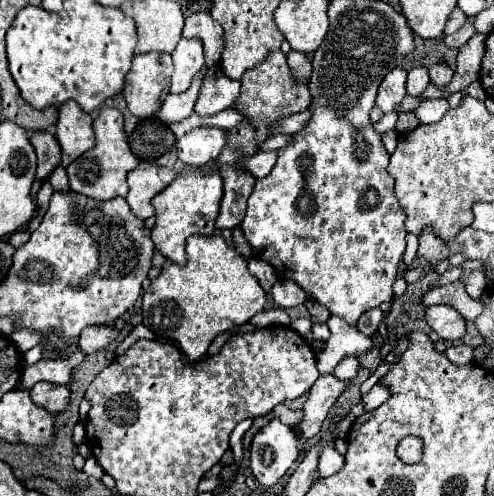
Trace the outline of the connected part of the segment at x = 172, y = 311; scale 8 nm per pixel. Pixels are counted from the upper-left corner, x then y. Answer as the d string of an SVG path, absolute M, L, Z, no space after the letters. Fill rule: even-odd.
M190 236L186 254L186 266L170 264L144 292L142 324L158 338L178 342L188 362L196 362L218 334L244 326L254 314L262 312L266 292L258 278L248 272L246 260L222 236ZM176 306L182 314L176 314Z

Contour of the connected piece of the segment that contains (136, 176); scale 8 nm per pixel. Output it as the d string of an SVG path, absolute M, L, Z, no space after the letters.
M140 164L132 172L128 172L128 186L130 192L126 196L132 212L140 218L146 220L154 214L154 208L150 200L162 192L176 176L182 172L182 168L162 168L154 164Z

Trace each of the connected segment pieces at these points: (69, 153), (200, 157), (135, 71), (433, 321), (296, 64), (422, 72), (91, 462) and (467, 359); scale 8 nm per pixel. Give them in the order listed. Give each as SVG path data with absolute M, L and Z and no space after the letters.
M68 100L58 110L54 136L62 148L62 166L66 168L78 156L94 146L92 118L76 102Z
M196 128L178 140L178 160L186 166L202 166L220 156L228 144L224 128Z
M148 52L134 56L122 92L128 110L138 118L148 118L156 114L168 94L170 74L172 74L170 54Z
M438 304L438 306L430 306L426 310L426 322L430 324L430 328L446 342L454 342L460 340L464 336L464 326L466 320L464 316L446 304Z
M289 52L287 55L287 62L292 72L292 78L298 82L308 82L310 74L312 74L312 64L308 60L308 56L302 56L300 52Z
M414 68L408 72L408 82L406 82L406 90L410 96L420 96L430 84L428 78L428 70L426 68Z
M91 457L86 459L85 465L83 467L83 472L88 476L94 477L97 480L100 480L104 475L102 467L96 462L96 459Z
M464 344L450 346L450 348L446 348L446 356L456 366L468 366L474 360L474 350L470 346L464 346Z

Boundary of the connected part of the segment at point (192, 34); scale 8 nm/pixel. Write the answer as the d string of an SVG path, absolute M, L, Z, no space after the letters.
M196 12L186 18L184 26L184 36L186 38L200 38L204 42L204 56L206 56L206 66L214 68L220 60L220 52L224 46L222 40L222 26L214 22L210 12Z

